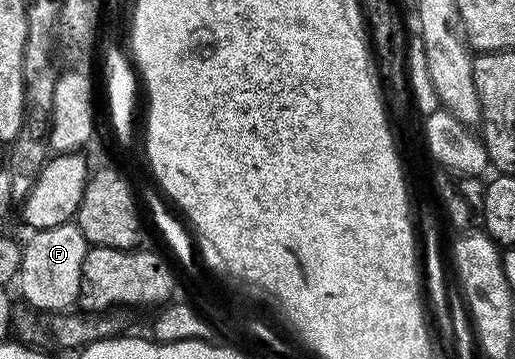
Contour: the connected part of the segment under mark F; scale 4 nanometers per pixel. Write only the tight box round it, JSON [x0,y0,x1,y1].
[18,222,90,314]

